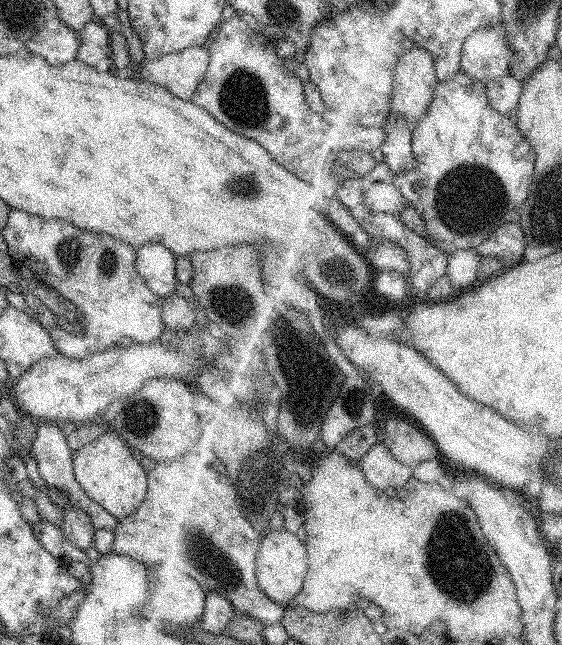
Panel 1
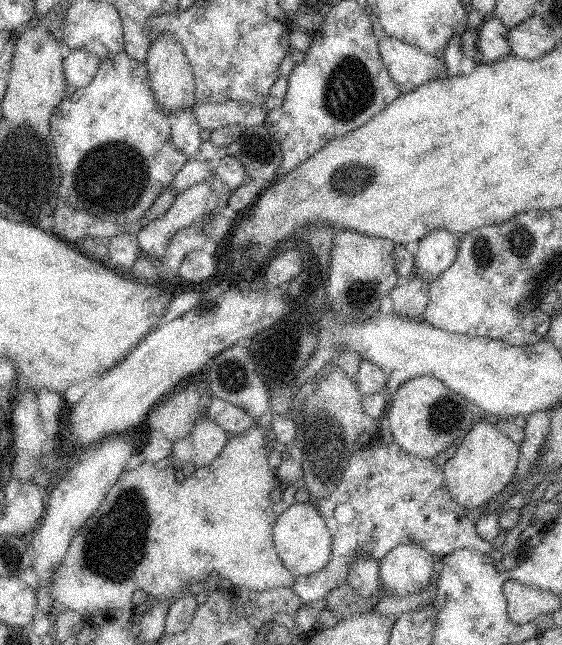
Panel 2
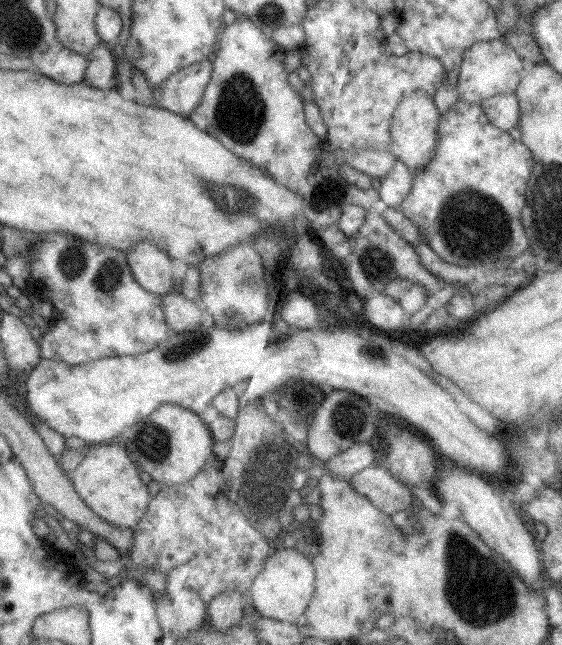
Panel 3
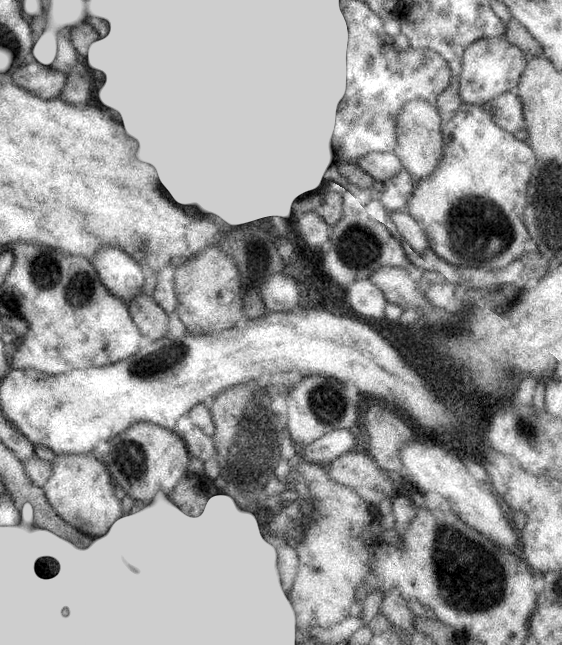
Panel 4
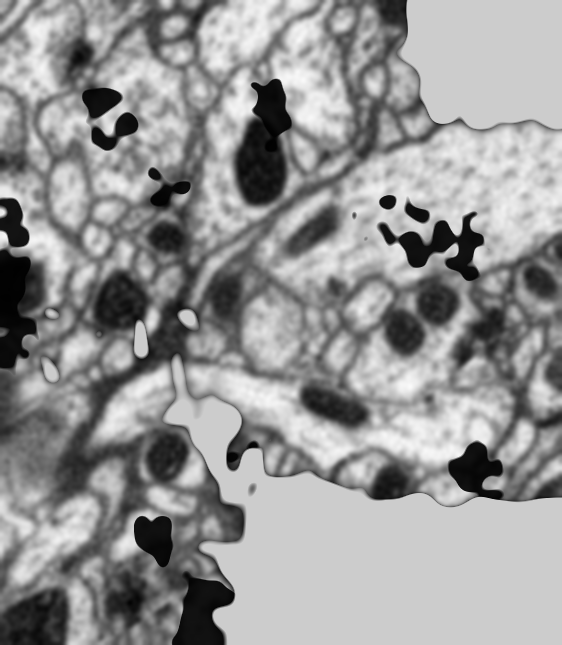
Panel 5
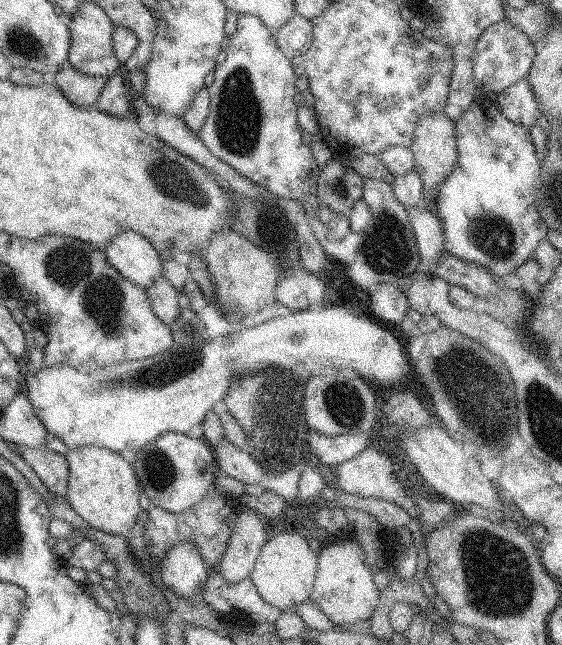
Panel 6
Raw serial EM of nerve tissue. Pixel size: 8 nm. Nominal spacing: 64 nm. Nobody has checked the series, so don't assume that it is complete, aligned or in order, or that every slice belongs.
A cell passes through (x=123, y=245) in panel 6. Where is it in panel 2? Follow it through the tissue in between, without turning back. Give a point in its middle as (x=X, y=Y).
(x=437, y=253)

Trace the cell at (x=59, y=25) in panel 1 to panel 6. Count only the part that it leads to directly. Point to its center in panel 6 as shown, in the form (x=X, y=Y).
(x=82, y=90)

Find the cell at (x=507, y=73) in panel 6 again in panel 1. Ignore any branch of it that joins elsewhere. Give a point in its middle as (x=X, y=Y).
(x=483, y=54)

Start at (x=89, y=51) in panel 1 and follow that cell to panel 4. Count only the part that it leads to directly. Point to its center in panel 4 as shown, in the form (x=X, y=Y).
(x=78, y=90)

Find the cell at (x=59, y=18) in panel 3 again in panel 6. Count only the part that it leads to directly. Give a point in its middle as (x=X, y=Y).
(x=90, y=30)

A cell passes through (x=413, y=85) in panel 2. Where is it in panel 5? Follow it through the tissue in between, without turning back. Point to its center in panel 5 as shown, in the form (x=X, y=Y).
(x=308, y=154)

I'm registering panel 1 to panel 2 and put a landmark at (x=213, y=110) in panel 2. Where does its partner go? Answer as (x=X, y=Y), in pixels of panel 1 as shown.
(x=372, y=135)

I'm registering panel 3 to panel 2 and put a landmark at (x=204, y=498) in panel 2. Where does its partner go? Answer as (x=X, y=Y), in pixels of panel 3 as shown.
(x=382, y=543)

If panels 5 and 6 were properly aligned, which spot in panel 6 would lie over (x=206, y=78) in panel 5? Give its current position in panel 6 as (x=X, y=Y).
(x=285, y=29)

